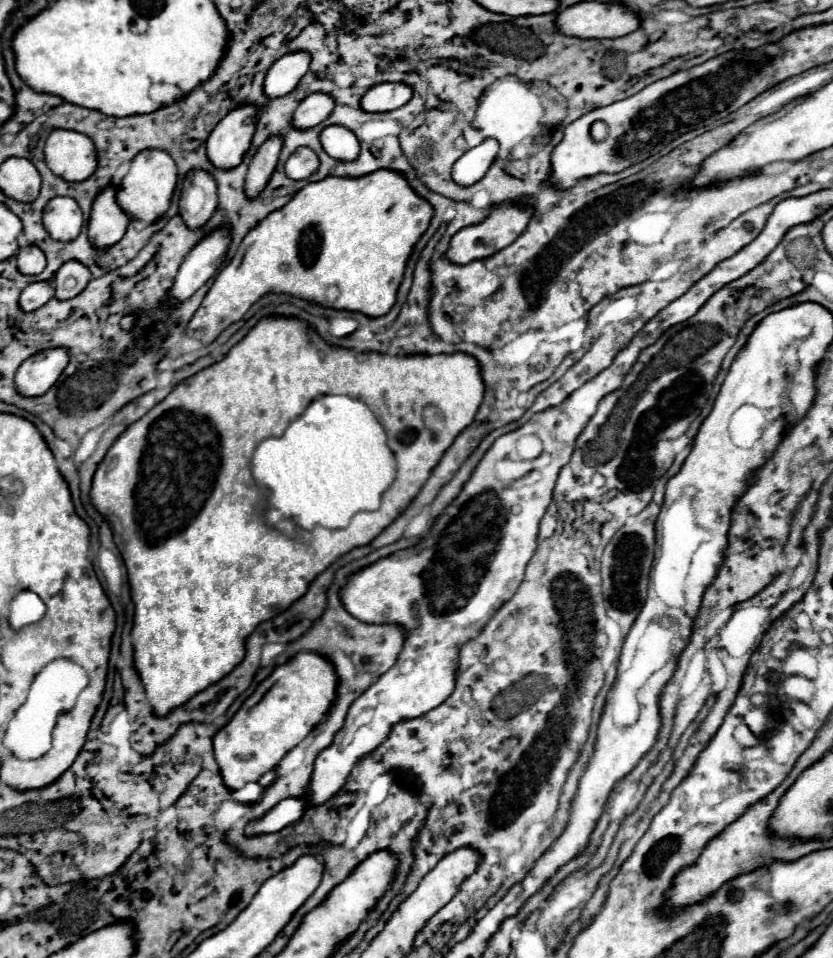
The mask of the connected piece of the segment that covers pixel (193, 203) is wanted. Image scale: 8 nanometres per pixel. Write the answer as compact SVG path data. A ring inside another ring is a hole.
M190 170L184 178L182 192L184 198L180 194L178 204L180 216L190 228L202 226L216 210L216 180L212 174L204 174L204 170Z

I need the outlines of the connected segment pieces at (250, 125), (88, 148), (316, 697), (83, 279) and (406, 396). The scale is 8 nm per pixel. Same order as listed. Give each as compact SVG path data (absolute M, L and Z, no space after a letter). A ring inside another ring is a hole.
M238 106L228 112L212 130L206 148L208 158L218 168L234 168L242 162L244 152L256 132L256 106Z
M52 130L44 146L44 156L48 168L68 182L86 180L96 170L92 140L74 130Z
M298 652L286 664L276 666L232 720L214 736L214 756L224 784L230 790L240 790L244 784L256 782L260 776L274 770L326 716L334 702L336 688L338 674L334 666L316 652Z
M70 260L70 262L62 264L62 268L54 276L54 288L56 288L54 298L58 298L58 300L74 298L76 294L80 294L86 288L86 284L90 280L92 280L90 270L82 262Z
M270 314L270 316L260 318L260 322L236 346L232 346L230 352L220 362L216 362L216 364L200 370L198 374L186 378L184 382L180 382L168 394L168 398L158 402L144 418L140 418L132 426L128 426L128 430L124 430L118 436L118 440L112 444L112 448L108 450L104 460L100 462L100 466L94 474L94 480L92 480L90 498L92 498L92 504L96 506L96 510L110 522L112 532L114 532L114 542L116 542L116 546L124 558L126 570L128 570L130 592L132 592L132 600L136 604L134 628L132 628L134 664L136 664L136 670L140 674L140 680L144 684L144 690L146 690L148 700L152 702L152 708L156 710L156 714L168 714L168 710L184 704L188 698L192 698L200 690L208 688L210 684L218 682L226 674L230 674L232 668L236 664L240 664L244 658L244 640L260 622L274 618L276 614L284 612L294 600L304 596L310 582L328 564L332 564L338 556L350 552L356 546L364 546L364 544L372 542L386 526L390 526L394 522L394 518L420 492L420 488L428 480L432 468L440 462L442 454L450 448L454 438L472 422L472 418L476 416L476 410L480 408L482 398L484 398L484 382L480 382L480 364L470 354L410 354L408 358L390 356L390 354L364 354L364 352L356 352L350 348L340 348L340 346L332 346L332 344L324 342L320 338L320 334L302 318L296 318L296 316L284 318L284 316ZM326 394L344 394L344 396L362 400L376 414L378 422L384 426L384 430L388 434L388 448L392 450L392 454L396 456L396 462L398 462L396 480L382 494L382 506L376 512L356 514L346 528L328 530L324 526L316 526L316 530L304 530L304 534L300 534L300 538L284 538L284 534L280 534L280 530L272 530L272 526L268 526L264 522L264 514L260 514L260 502L264 502L264 494L260 494L260 490L256 490L256 482L252 482L252 470L248 470L248 462L252 460L252 450L256 450L256 446L264 438L280 438L280 434L284 434L286 426L292 420L296 420L316 398L326 396ZM424 406L436 406L442 412L444 418L442 418L440 430L430 430L424 424Z

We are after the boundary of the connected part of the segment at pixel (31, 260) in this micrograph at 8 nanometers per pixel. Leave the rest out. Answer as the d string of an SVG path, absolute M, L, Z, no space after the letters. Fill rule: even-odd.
M34 244L22 246L16 258L18 258L18 270L22 274L40 274L44 270L44 266L46 266L44 252Z

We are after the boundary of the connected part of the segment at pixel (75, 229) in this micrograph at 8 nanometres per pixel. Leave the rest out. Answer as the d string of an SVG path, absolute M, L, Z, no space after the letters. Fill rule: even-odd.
M56 196L44 208L44 226L54 240L74 240L80 234L82 224L82 210L70 196Z

